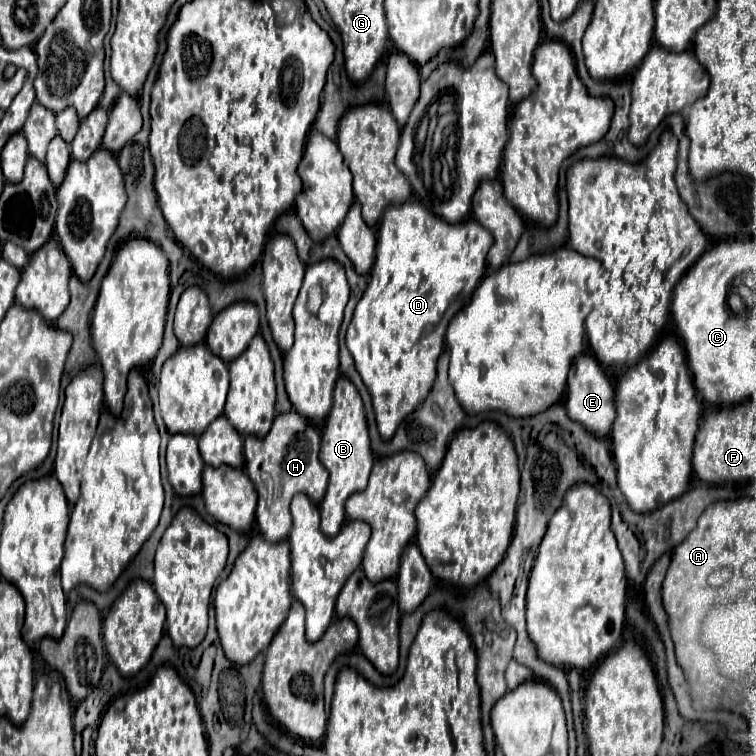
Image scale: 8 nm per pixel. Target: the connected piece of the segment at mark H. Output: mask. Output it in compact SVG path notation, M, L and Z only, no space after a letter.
M291 408L289 412L277 414L271 430L265 436L261 436L261 438L255 434L245 436L243 468L249 474L249 478L253 480L255 490L259 494L255 522L267 540L279 542L289 536L289 528L293 526L289 502L295 494L303 492L313 500L313 504L321 502L321 496L325 494L327 472L325 472L325 468L321 468L321 462L317 458L319 444L321 444L321 434L295 408Z

